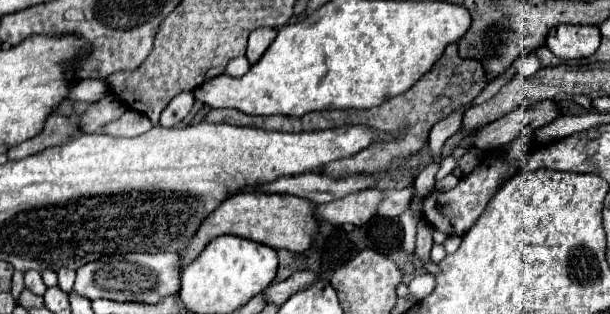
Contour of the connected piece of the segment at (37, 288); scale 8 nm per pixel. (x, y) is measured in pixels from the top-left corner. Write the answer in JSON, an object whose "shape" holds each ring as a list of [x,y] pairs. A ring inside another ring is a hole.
{"shape":[[[26,271],[24,283],[26,283],[26,289],[32,291],[34,295],[44,295],[44,291],[46,291],[46,285],[42,283],[42,277],[38,271]]]}

